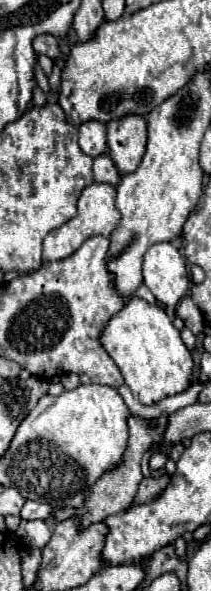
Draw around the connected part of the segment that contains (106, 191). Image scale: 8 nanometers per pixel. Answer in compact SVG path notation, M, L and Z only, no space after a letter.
M91 183L89 187L83 189L79 201L77 201L77 215L63 223L61 227L53 229L45 239L43 239L43 261L59 261L69 257L87 237L93 235L105 235L109 237L111 231L119 223L119 211L115 207L115 187L107 183Z

